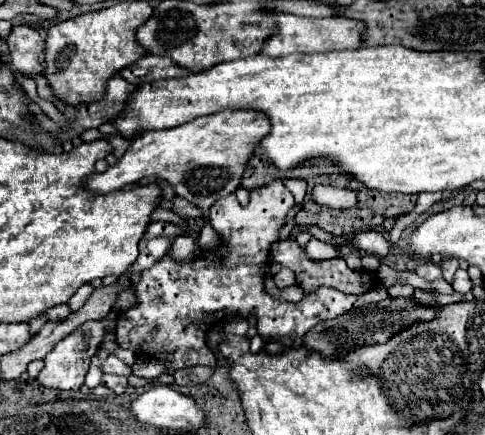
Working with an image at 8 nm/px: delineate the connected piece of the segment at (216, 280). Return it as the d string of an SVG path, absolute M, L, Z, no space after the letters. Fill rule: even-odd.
M273 180L271 184L253 190L251 202L245 208L239 206L235 194L219 198L209 210L210 224L221 238L219 254L213 249L206 250L199 258L195 258L191 262L179 262L179 260L173 260L171 254L165 254L159 262L155 262L153 268L143 270L139 282L133 286L137 302L127 312L123 312L125 318L117 318L117 330L115 330L117 344L121 348L133 350L137 354L151 354L151 356L159 358L171 370L199 366L199 364L215 366L217 358L215 358L215 354L207 352L207 346L205 346L205 338L207 338L209 328L215 322L215 316L221 316L221 318L227 318L231 314L241 316L241 318L253 316L253 318L257 318L257 330L263 338L295 340L295 338L301 338L309 328L313 328L321 320L337 318L353 308L377 304L387 298L387 290L379 284L373 286L371 290L367 290L367 294L357 294L357 296L343 294L343 292L327 288L327 286L319 286L317 290L305 294L303 300L297 304L285 302L285 300L279 300L279 298L273 298L271 294L267 294L263 288L263 280L265 280L265 270L267 270L267 260L269 260L269 248L277 240L279 228L283 226L285 216L291 208L293 208L293 194L285 188L285 184L281 180Z

